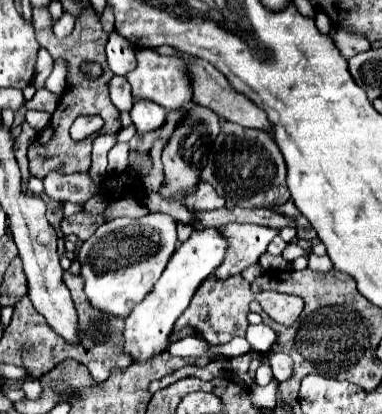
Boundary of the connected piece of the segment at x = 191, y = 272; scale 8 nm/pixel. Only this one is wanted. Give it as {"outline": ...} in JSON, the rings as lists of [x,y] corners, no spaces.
{"outline":[[[195,229],[191,237],[171,255],[163,275],[155,283],[153,291],[133,307],[133,311],[125,317],[123,327],[123,353],[131,357],[135,363],[145,363],[163,351],[169,349],[171,331],[179,315],[189,307],[191,297],[203,279],[213,273],[225,255],[225,239],[215,229]]]}

